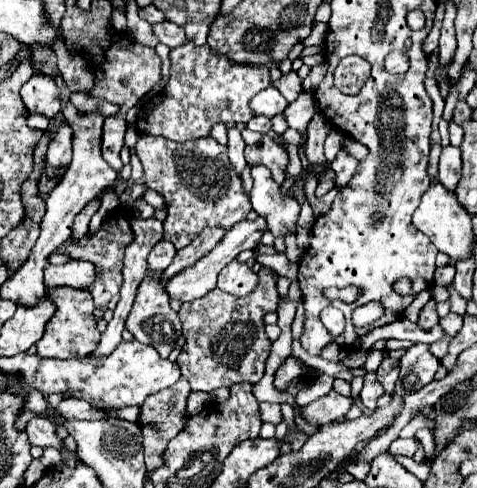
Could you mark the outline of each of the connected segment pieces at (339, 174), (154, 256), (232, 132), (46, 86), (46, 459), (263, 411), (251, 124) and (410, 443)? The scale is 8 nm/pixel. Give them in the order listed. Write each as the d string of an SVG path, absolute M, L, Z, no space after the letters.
M339 150L337 158L331 162L331 168L335 170L335 184L337 186L347 186L349 180L353 178L355 170L359 166L359 160L353 158L351 154L347 154L347 150Z
M161 240L161 242L151 250L151 254L149 254L149 258L147 258L147 260L149 260L149 270L153 270L153 272L165 270L165 268L171 264L175 252L177 252L177 248L175 248L171 242Z
M229 128L229 160L235 168L235 172L241 176L241 172L245 170L247 162L245 162L245 156L243 156L243 150L245 150L245 142L241 138L241 132L237 128Z
M41 72L33 74L31 80L23 84L21 94L23 94L23 102L29 112L41 112L49 118L61 112L59 86L47 74L41 74Z
M45 447L43 450L43 455L40 458L40 461L46 467L56 466L57 464L59 464L59 462L62 461L62 455L56 449Z
M268 402L260 403L259 412L262 422L278 425L282 420L281 407L279 404Z
M253 116L253 118L247 122L247 128L265 134L265 132L271 130L271 120L269 120L267 116Z
M397 438L389 446L389 454L401 454L401 456L413 456L419 450L421 442L417 438Z

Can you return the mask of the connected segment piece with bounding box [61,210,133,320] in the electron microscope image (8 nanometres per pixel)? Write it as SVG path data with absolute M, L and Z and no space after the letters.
M115 210L115 212L113 212L113 218L109 218L93 238L87 238L87 236L85 236L85 238L79 240L77 244L69 244L69 246L63 244L63 246L61 246L61 252L71 254L73 260L83 258L83 260L95 262L95 266L99 266L99 278L95 280L95 286L89 288L89 292L91 292L91 296L93 296L93 300L95 300L95 318L97 318L97 320L103 318L103 312L107 310L109 300L119 292L119 286L121 286L121 282L123 282L123 274L121 274L121 270L123 270L123 252L125 252L125 248L129 246L131 238L133 238L133 234L131 234L131 228L129 228L125 210Z

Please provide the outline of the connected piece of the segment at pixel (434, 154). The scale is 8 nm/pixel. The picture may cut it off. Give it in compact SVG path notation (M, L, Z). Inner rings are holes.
M436 144L435 146L432 146L430 150L427 173L431 182L438 176L438 162L442 150L442 147L440 146L440 144Z

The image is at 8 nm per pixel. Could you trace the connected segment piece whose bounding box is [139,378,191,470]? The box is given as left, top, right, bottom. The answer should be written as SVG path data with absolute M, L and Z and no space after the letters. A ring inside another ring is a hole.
M179 378L179 382L167 390L161 390L159 394L153 394L151 398L147 398L147 402L141 408L141 416L139 416L139 426L143 432L143 450L145 450L145 464L147 470L153 470L155 466L161 466L161 456L169 444L171 438L175 438L179 434L179 430L183 430L183 424L187 424L187 412L185 412L185 402L187 402L187 394L191 392L187 378Z

